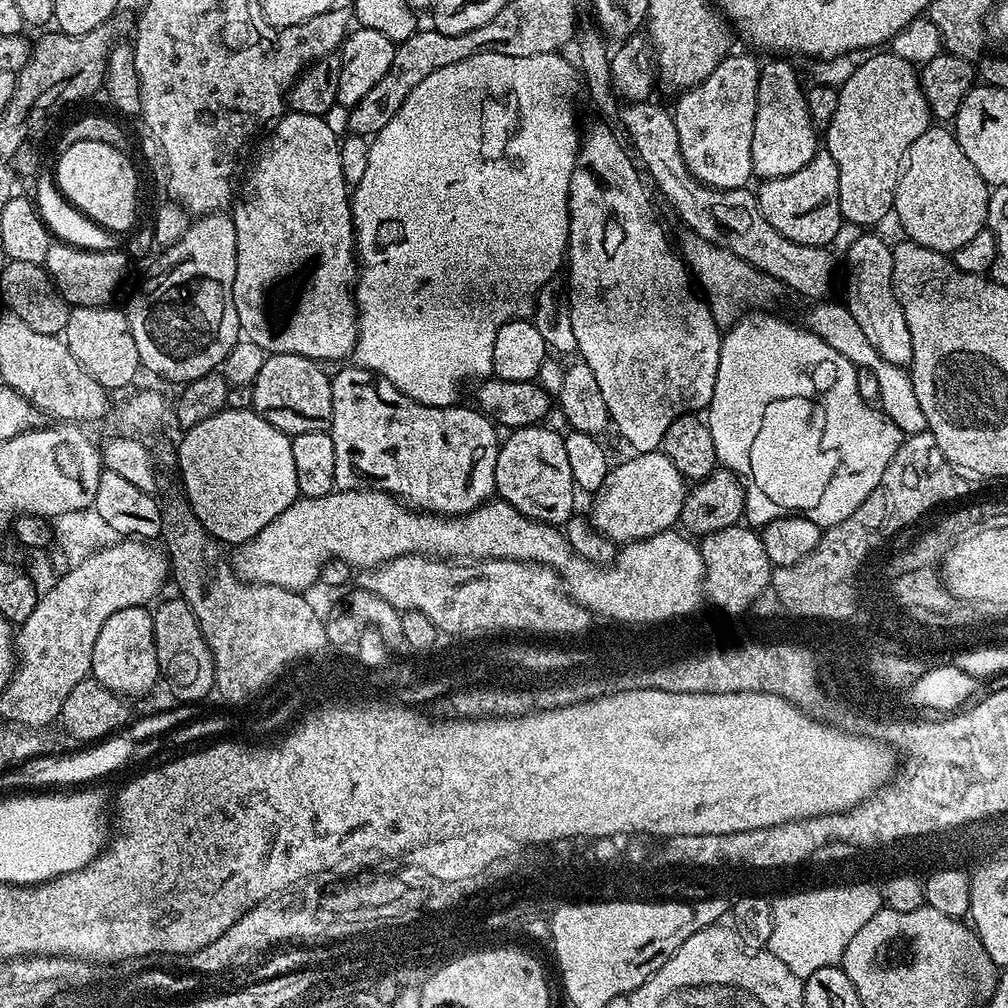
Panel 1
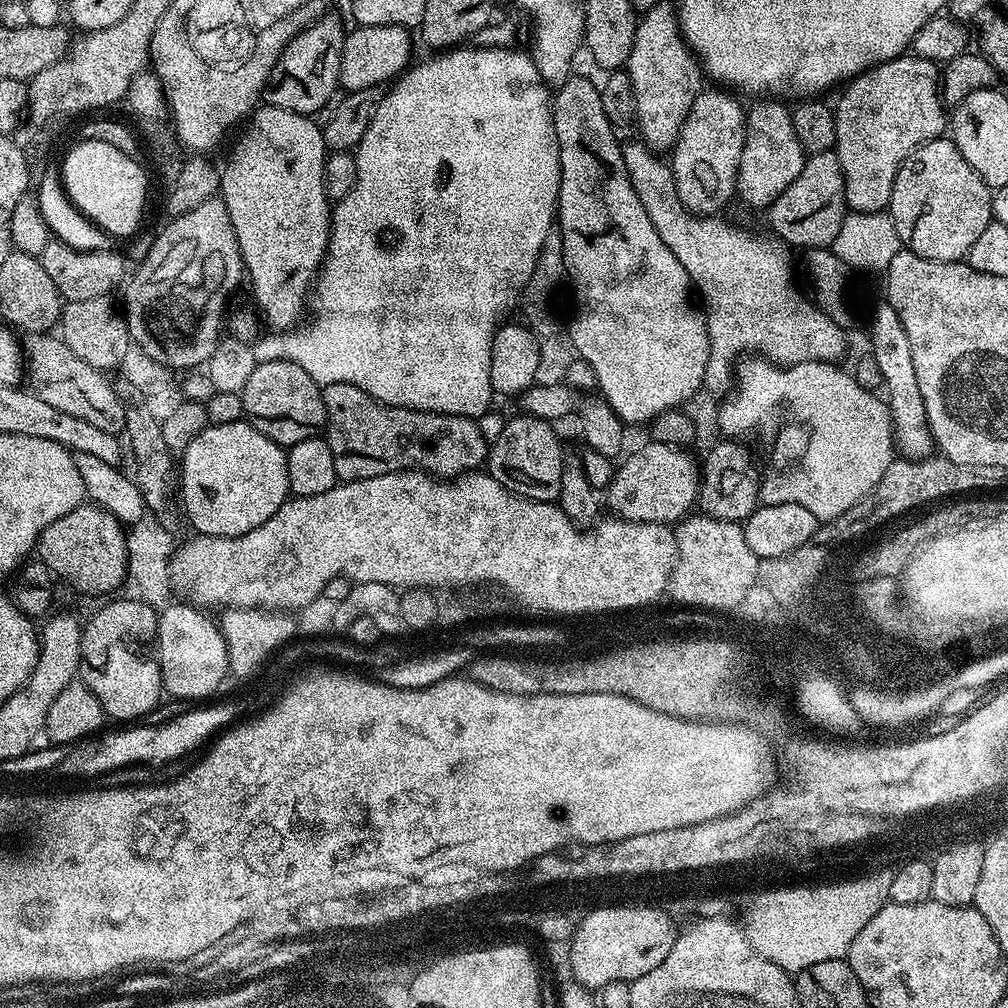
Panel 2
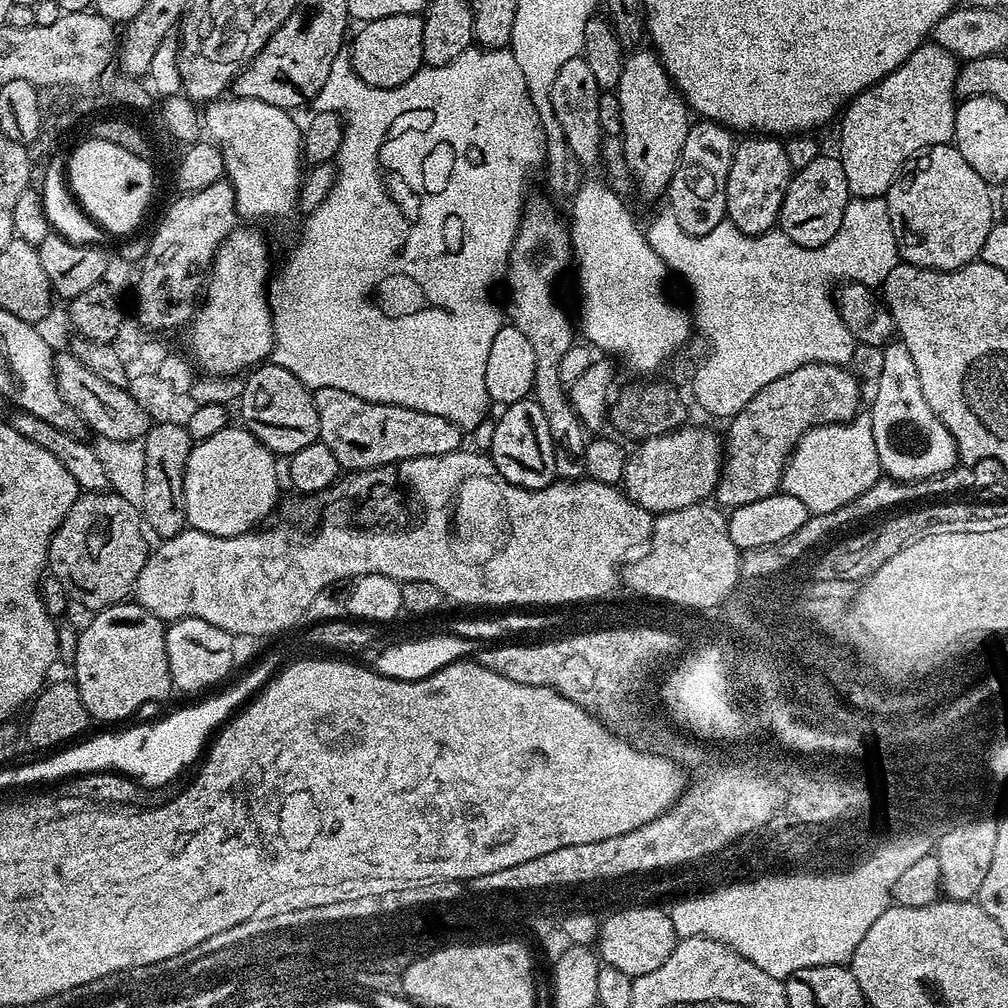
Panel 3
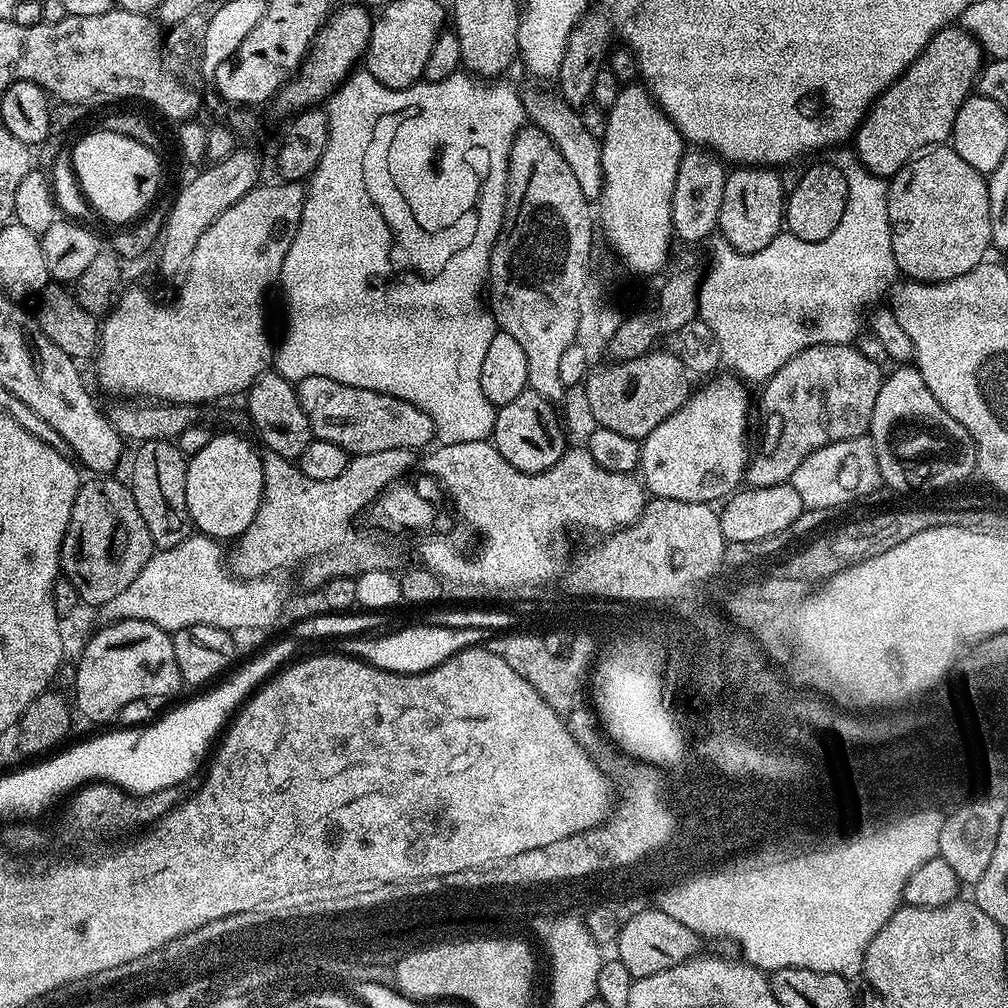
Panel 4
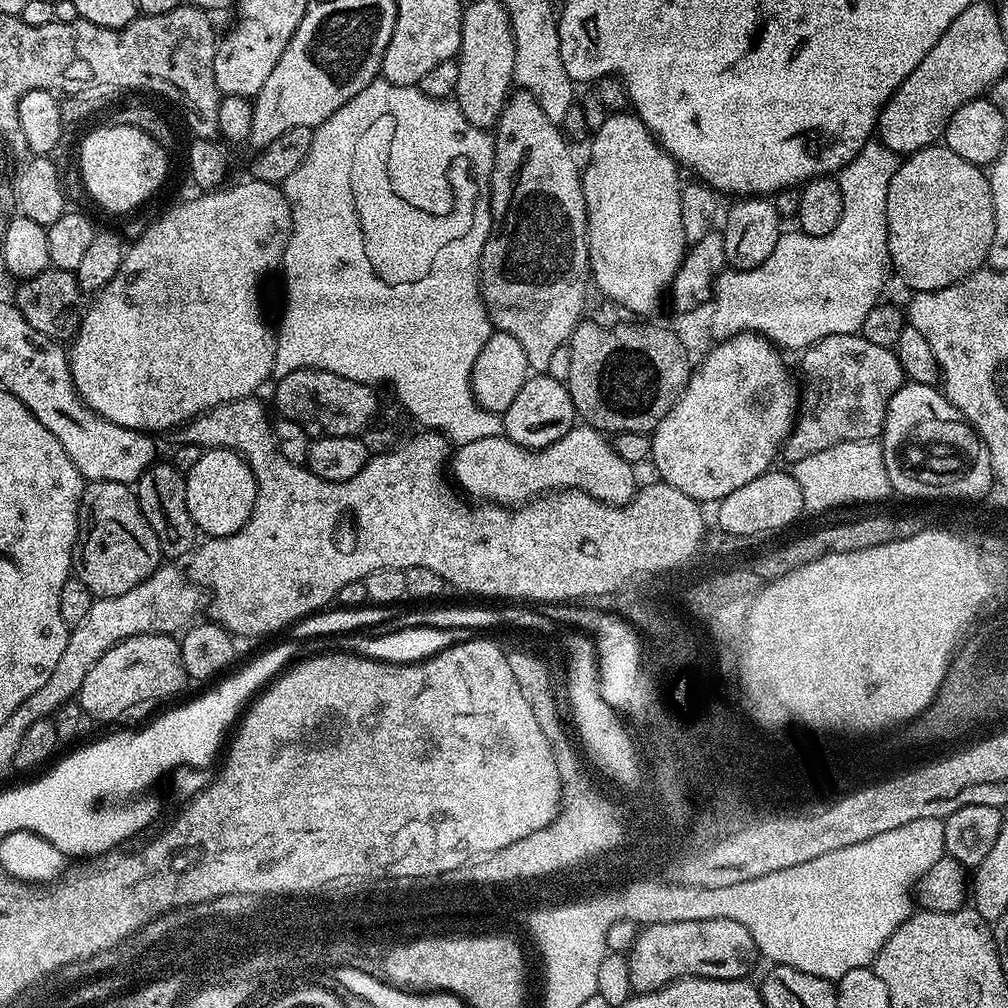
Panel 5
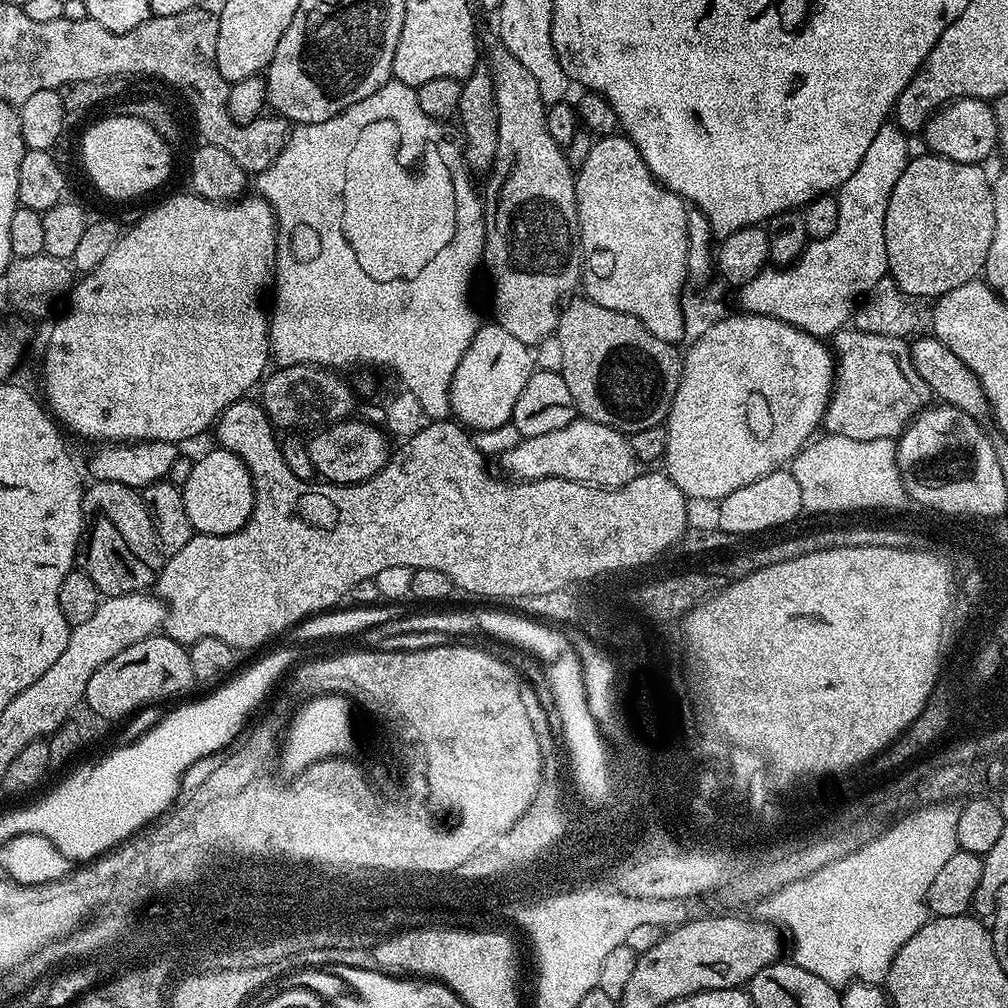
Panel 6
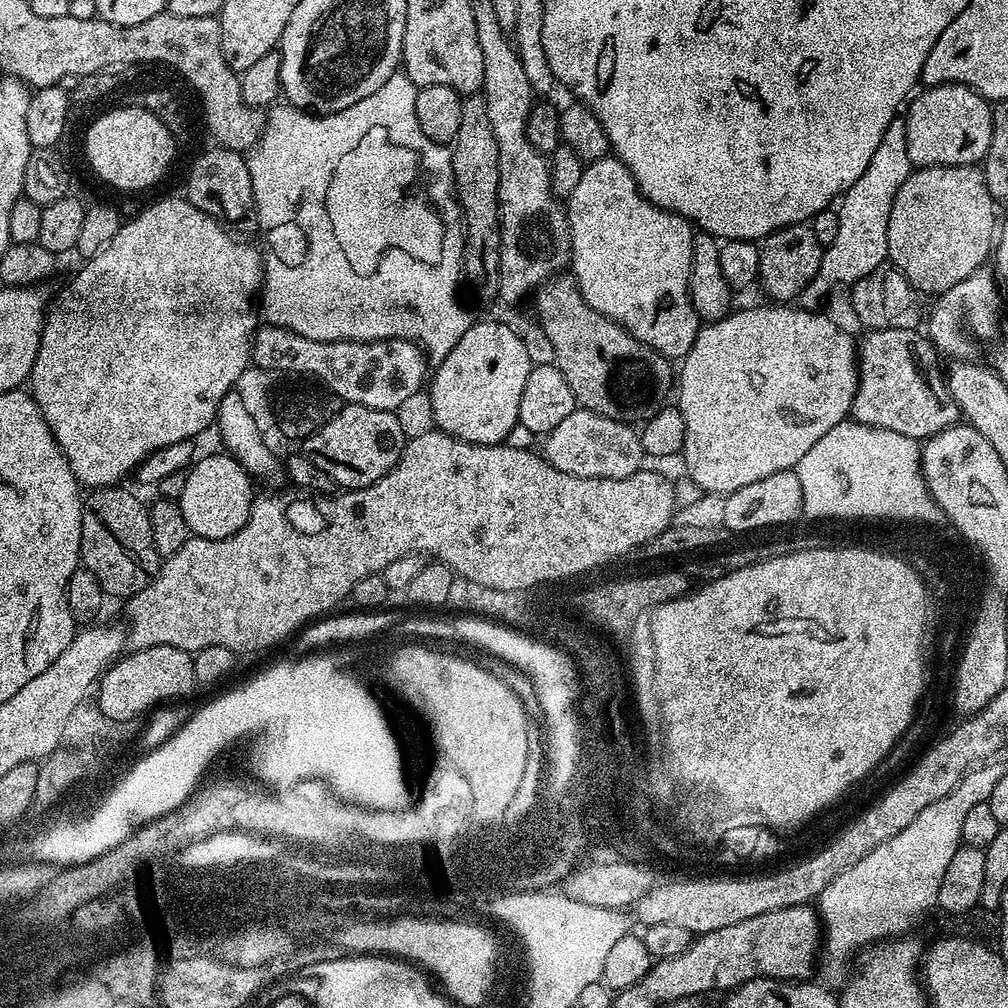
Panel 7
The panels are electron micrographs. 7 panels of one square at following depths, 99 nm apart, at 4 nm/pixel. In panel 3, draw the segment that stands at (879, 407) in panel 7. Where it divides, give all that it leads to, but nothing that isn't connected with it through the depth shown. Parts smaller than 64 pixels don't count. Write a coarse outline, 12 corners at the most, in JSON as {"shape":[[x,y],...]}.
{"shape":[[838,364],[798,366],[727,421],[714,493],[731,510],[781,491],[799,440],[861,411]]}

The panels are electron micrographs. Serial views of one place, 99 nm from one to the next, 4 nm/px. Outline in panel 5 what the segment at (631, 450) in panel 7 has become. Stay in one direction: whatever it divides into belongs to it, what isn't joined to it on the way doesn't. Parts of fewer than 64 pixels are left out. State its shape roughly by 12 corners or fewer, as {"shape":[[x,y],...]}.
{"shape":[[573,426],[539,450],[466,442],[450,472],[473,501],[520,506],[577,488],[623,506],[637,469]]}

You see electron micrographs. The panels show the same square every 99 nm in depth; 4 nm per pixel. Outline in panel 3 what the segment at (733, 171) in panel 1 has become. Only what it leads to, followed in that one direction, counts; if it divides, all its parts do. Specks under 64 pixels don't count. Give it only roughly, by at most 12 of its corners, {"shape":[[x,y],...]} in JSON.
{"shape":[[700,118],[670,178],[686,234],[725,223],[733,133]]}

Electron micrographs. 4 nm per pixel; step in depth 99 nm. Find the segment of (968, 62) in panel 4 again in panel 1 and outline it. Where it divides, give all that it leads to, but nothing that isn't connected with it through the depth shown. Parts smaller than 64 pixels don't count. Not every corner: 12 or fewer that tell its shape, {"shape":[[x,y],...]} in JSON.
{"shape":[[891,50],[839,85],[826,125],[840,215],[876,224],[933,123]]}

